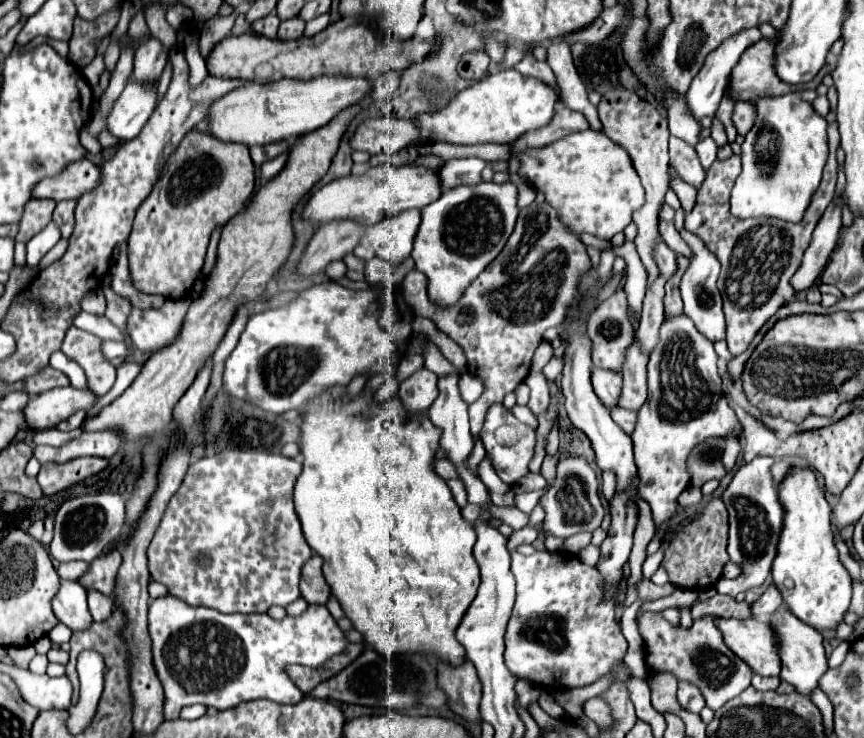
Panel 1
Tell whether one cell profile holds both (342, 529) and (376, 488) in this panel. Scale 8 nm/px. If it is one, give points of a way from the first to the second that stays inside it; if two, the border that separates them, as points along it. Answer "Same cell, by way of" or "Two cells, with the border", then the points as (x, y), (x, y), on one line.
Same cell, by way of (347, 500)

